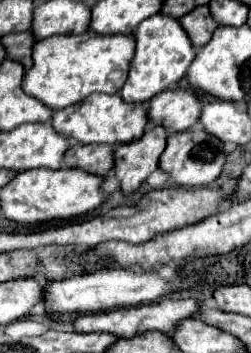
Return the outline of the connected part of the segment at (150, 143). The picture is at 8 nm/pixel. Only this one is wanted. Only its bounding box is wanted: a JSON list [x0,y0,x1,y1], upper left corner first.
[115,126,167,194]

